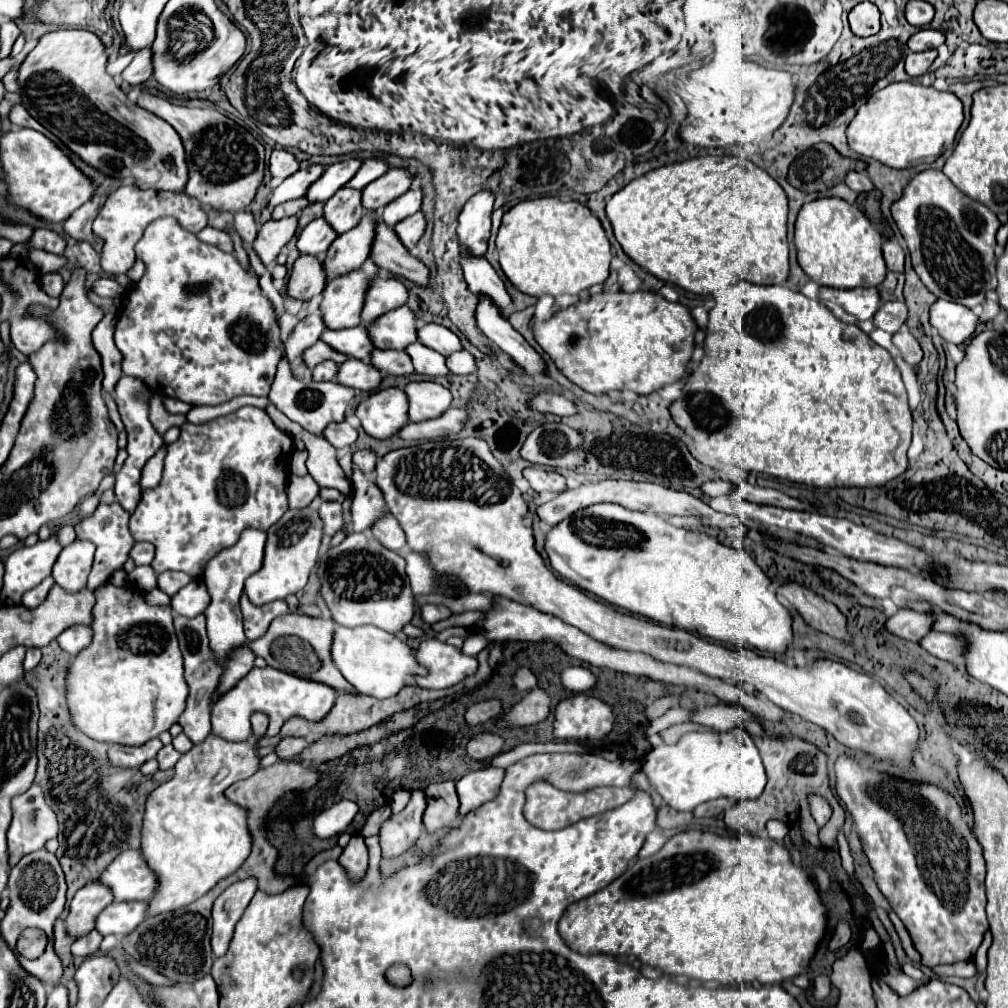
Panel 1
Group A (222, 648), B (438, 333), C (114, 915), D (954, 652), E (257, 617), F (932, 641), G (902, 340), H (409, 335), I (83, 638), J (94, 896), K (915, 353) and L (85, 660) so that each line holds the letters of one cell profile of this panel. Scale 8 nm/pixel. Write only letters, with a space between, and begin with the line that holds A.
A
B
C
D F
E
G K
H
I
J
L

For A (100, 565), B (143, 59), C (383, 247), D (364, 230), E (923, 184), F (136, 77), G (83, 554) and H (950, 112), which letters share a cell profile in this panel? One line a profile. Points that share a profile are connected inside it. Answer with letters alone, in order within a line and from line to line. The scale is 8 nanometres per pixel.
A
B F
C
D
E
G
H

